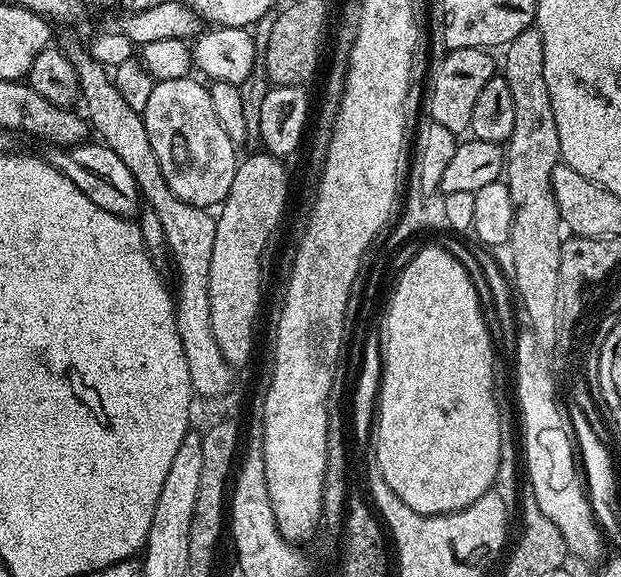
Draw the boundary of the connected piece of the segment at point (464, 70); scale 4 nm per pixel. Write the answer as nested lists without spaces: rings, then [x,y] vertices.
[[[474,47],[448,49],[445,54],[432,77],[427,116],[434,123],[442,123],[446,131],[464,135],[470,130],[470,115],[474,115],[474,103],[478,94],[482,92],[482,87],[486,87],[486,83],[490,83],[492,77],[497,76],[498,61],[497,58],[496,61],[492,58],[493,54],[489,50]]]

